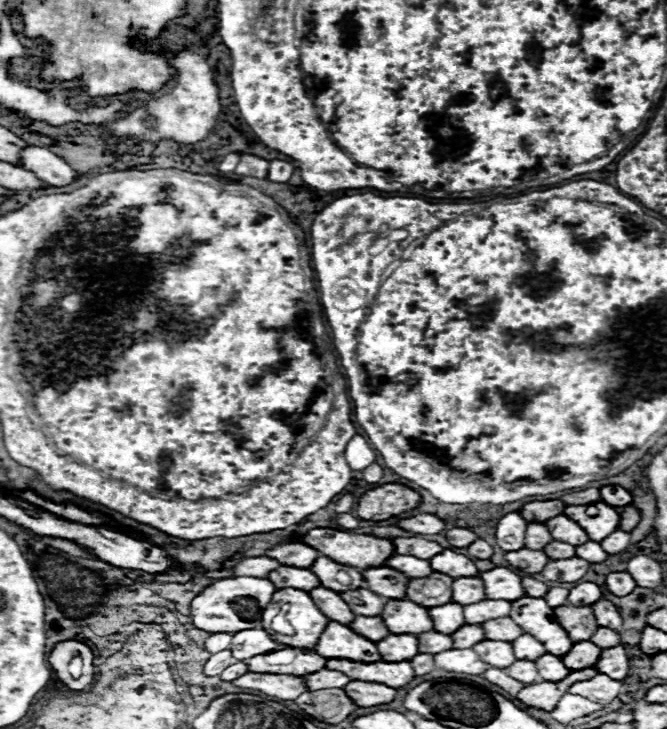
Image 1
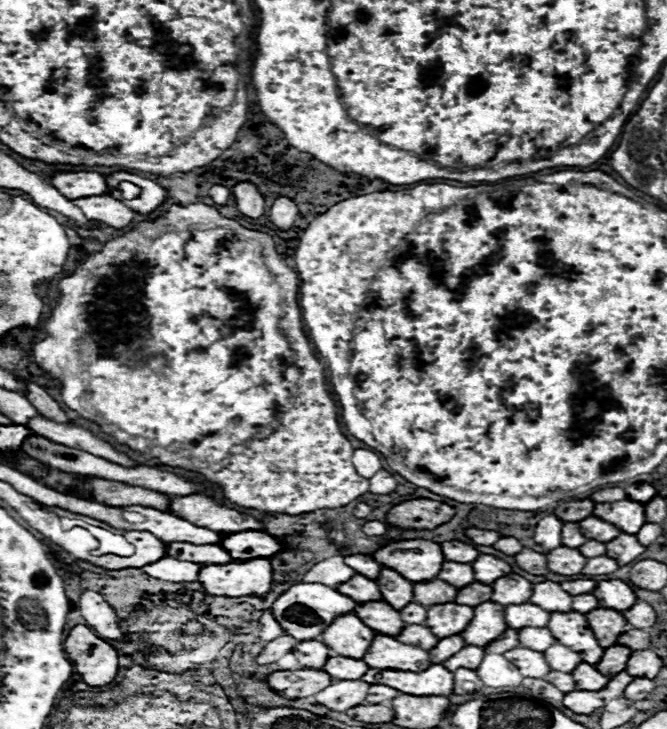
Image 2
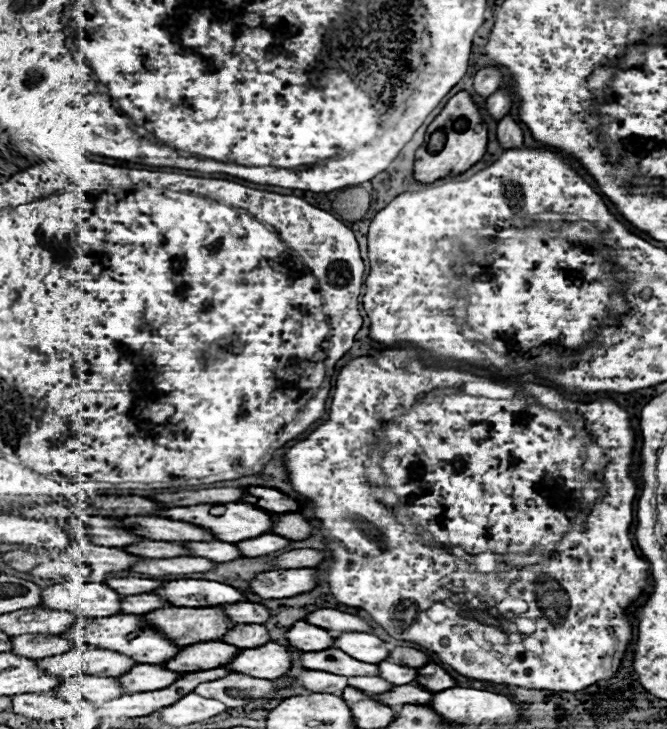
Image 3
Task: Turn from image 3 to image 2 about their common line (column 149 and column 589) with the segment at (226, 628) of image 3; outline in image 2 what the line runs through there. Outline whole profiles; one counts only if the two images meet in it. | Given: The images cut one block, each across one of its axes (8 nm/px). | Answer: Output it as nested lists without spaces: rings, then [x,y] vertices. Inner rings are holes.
[[[596,608],[588,612],[588,626],[592,628],[598,644],[602,648],[610,648],[616,644],[618,636],[626,632],[628,620],[616,612],[616,610],[606,610],[606,608]]]

